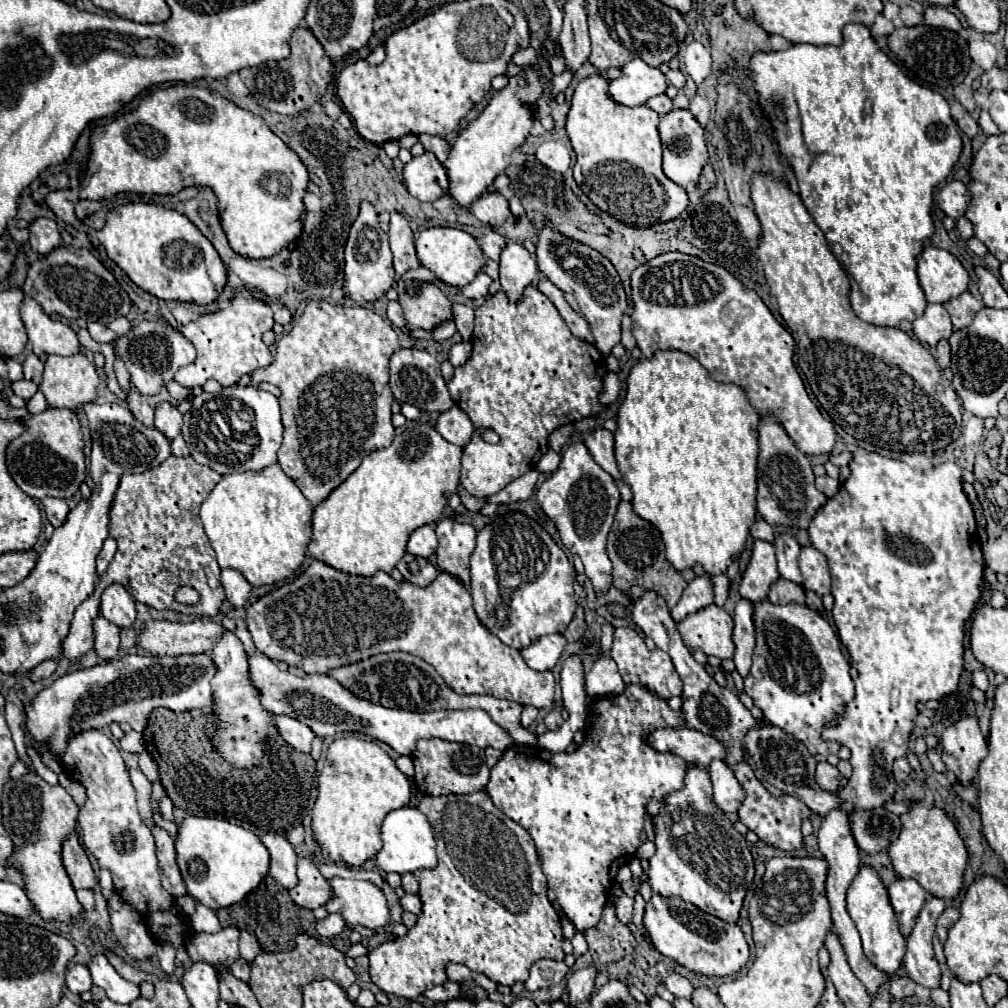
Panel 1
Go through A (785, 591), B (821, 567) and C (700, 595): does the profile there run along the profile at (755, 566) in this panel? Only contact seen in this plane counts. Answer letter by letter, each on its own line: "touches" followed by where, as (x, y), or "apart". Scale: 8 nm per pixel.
A: touches (770, 585)
B: apart
C: apart

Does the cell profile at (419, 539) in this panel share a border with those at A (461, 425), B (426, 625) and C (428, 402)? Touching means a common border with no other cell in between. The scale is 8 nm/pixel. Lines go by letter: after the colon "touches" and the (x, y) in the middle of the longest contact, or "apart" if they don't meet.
A: apart
B: apart
C: apart

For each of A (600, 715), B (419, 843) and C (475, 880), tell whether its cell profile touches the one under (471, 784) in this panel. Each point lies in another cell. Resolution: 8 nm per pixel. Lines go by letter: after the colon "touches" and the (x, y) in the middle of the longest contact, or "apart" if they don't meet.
A: touches (488, 780)
B: apart
C: touches (451, 792)

